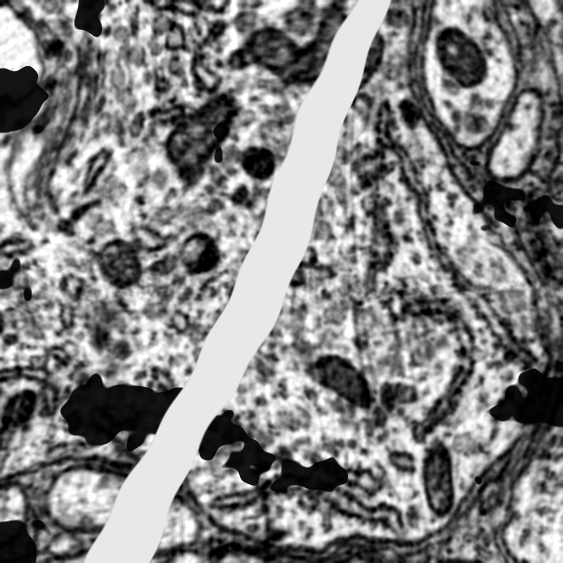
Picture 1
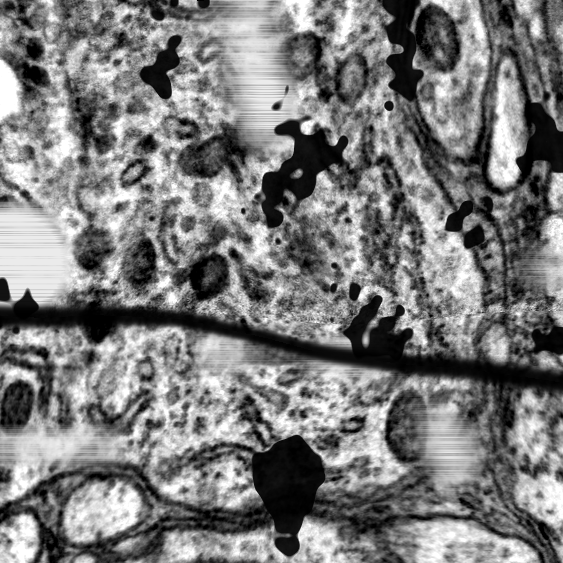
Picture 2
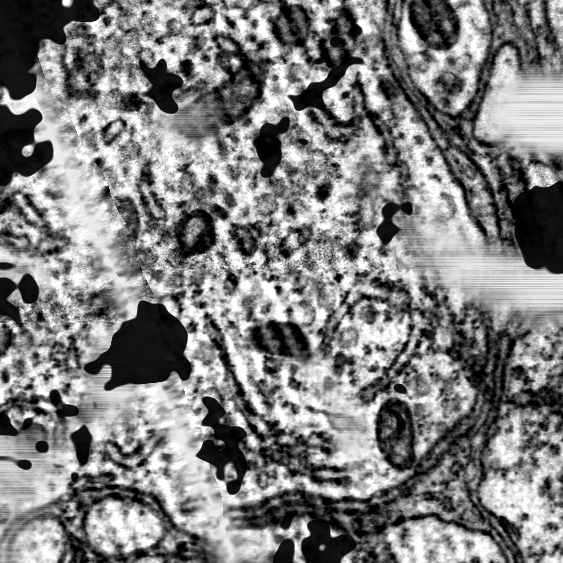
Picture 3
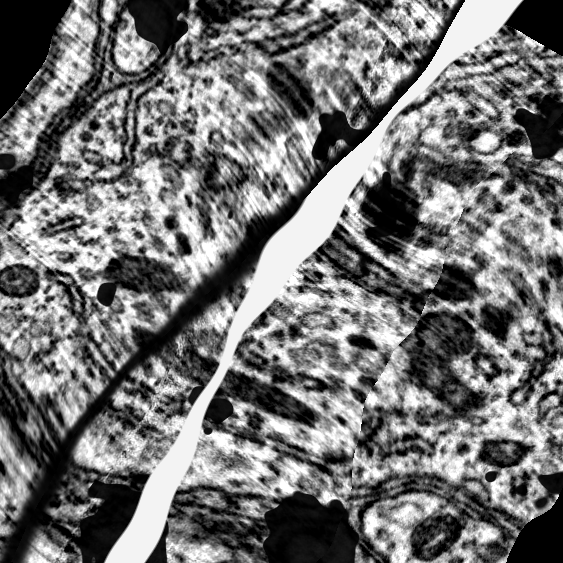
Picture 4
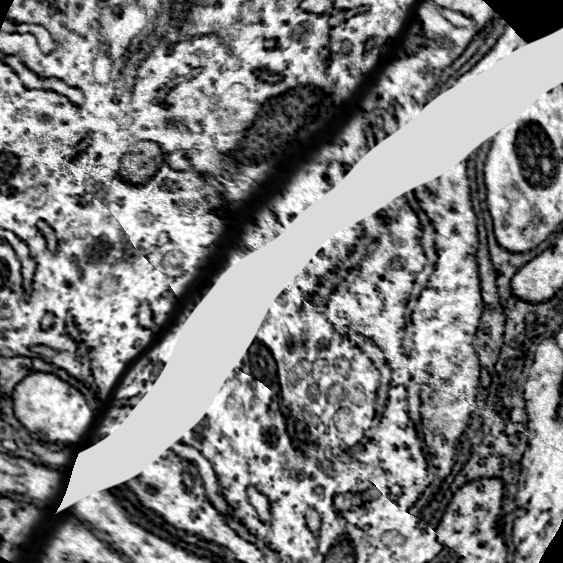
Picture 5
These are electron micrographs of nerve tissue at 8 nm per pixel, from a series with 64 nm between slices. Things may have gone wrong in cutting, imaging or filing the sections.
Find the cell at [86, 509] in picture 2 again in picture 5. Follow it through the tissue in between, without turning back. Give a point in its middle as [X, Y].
[51, 409]

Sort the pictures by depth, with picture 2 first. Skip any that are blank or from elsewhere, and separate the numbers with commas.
2, 3, 1, 5, 4

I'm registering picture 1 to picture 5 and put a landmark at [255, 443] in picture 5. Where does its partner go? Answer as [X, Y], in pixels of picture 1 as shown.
[335, 436]

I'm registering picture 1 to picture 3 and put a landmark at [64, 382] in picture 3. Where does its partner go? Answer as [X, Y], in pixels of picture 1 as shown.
[62, 351]

